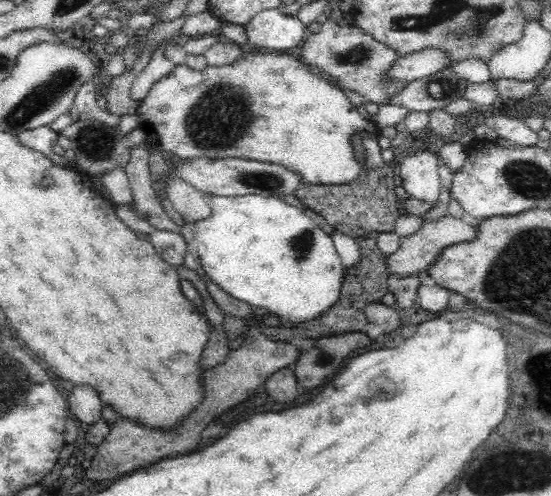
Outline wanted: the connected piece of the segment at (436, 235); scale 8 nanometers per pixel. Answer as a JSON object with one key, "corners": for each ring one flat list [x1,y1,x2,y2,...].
{"corners":[[448,215,444,219,440,219,440,221,424,223,412,235,401,237,400,247,386,257,388,275,396,276,396,278,407,278,412,274,417,274,419,271,426,270,426,267,438,257,438,254,445,247,450,247,450,245,456,243,472,241,474,237,476,237,476,228,468,225,461,218,455,219]]}

